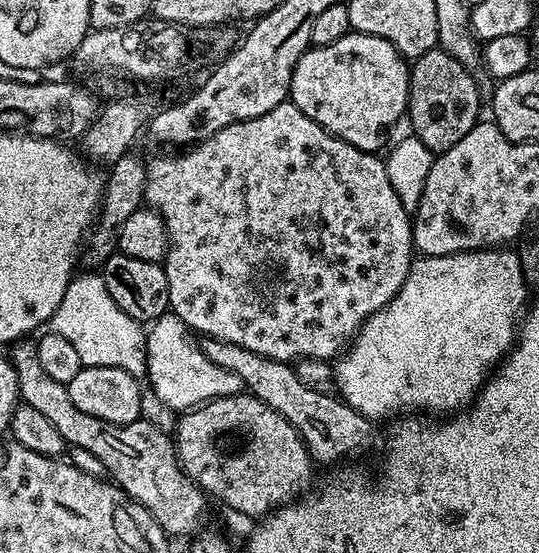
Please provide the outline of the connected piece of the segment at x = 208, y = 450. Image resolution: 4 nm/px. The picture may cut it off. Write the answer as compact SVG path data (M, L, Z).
M249 392L217 398L185 411L177 419L172 441L183 472L202 489L203 495L211 499L214 497L216 501L231 506L236 513L247 514L253 520L261 519L271 510L295 501L303 493L302 485L310 478L312 459L298 430L292 428L292 424L288 424L280 412L268 408L268 404Z

